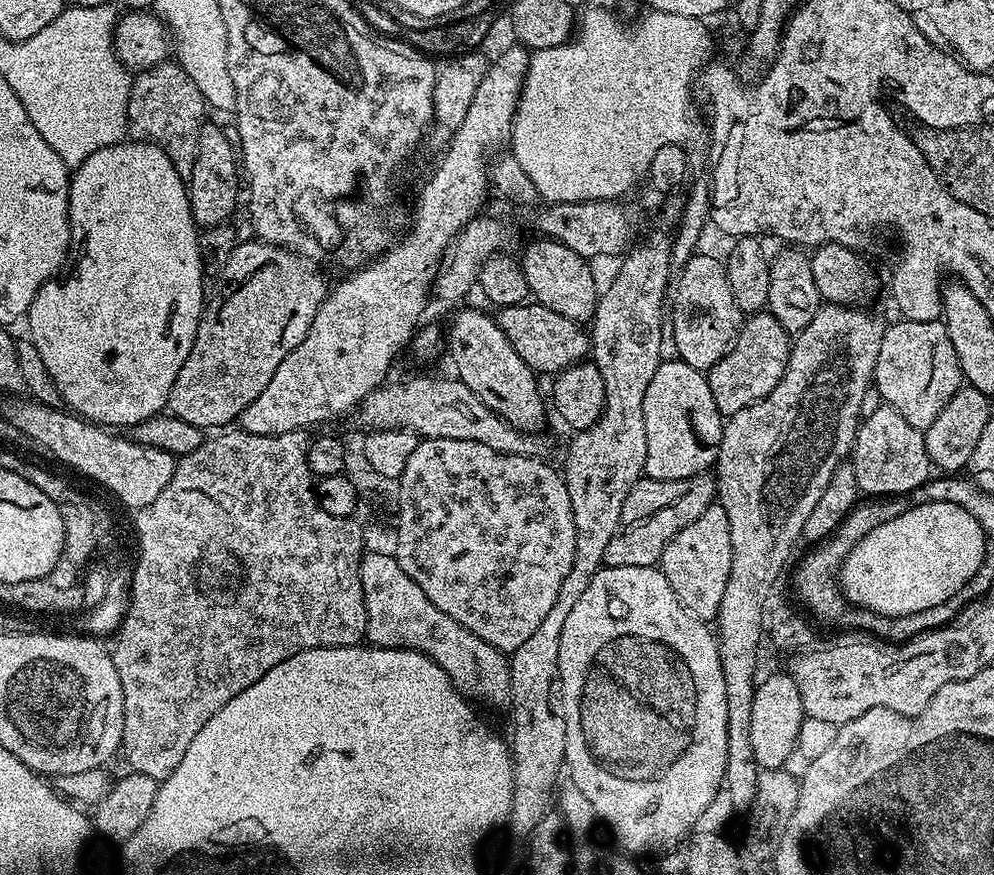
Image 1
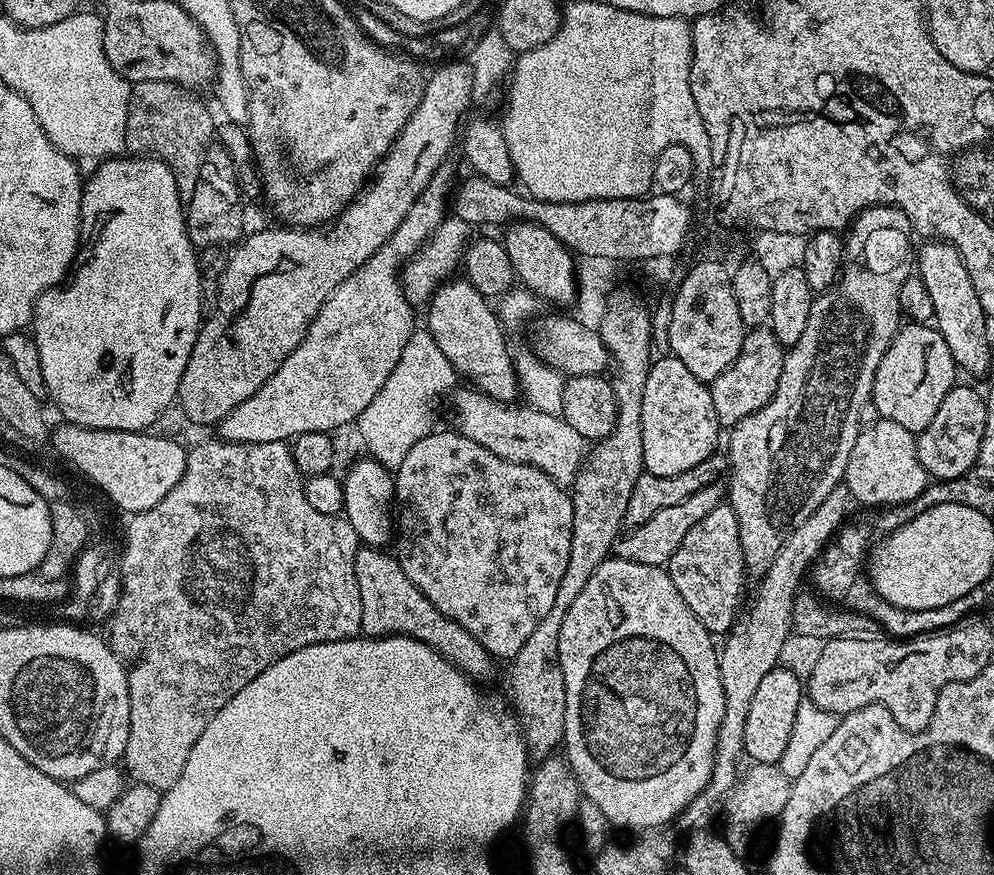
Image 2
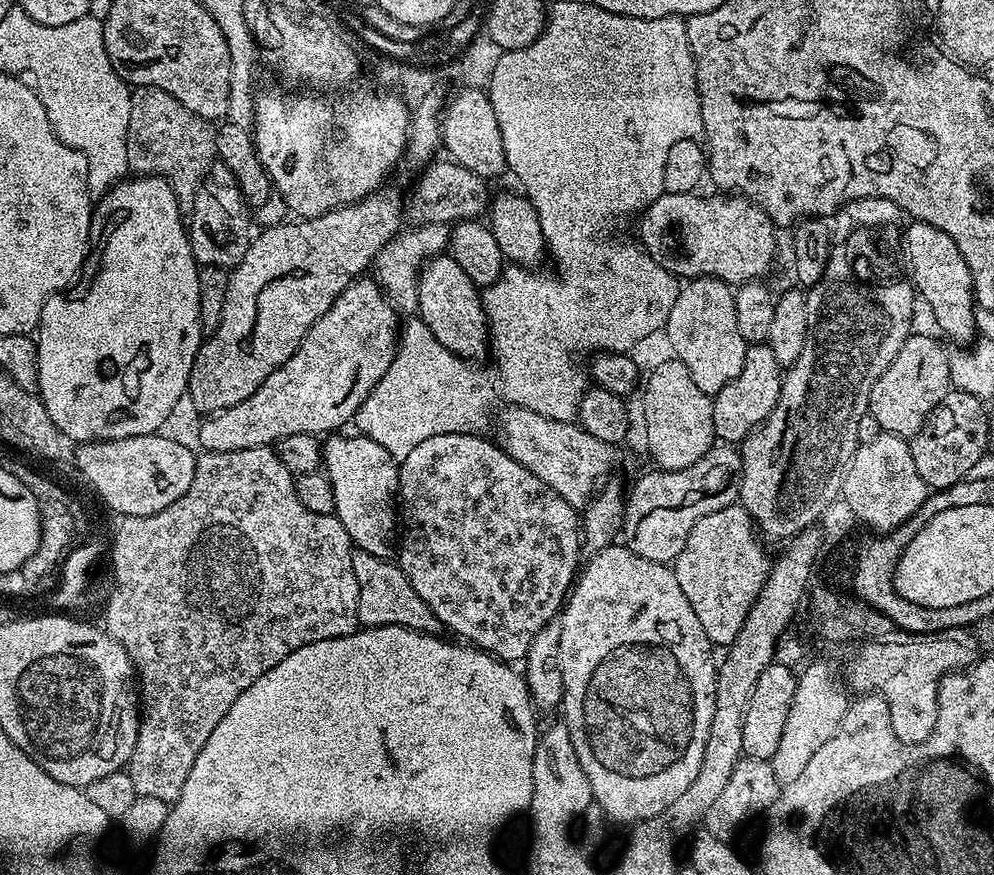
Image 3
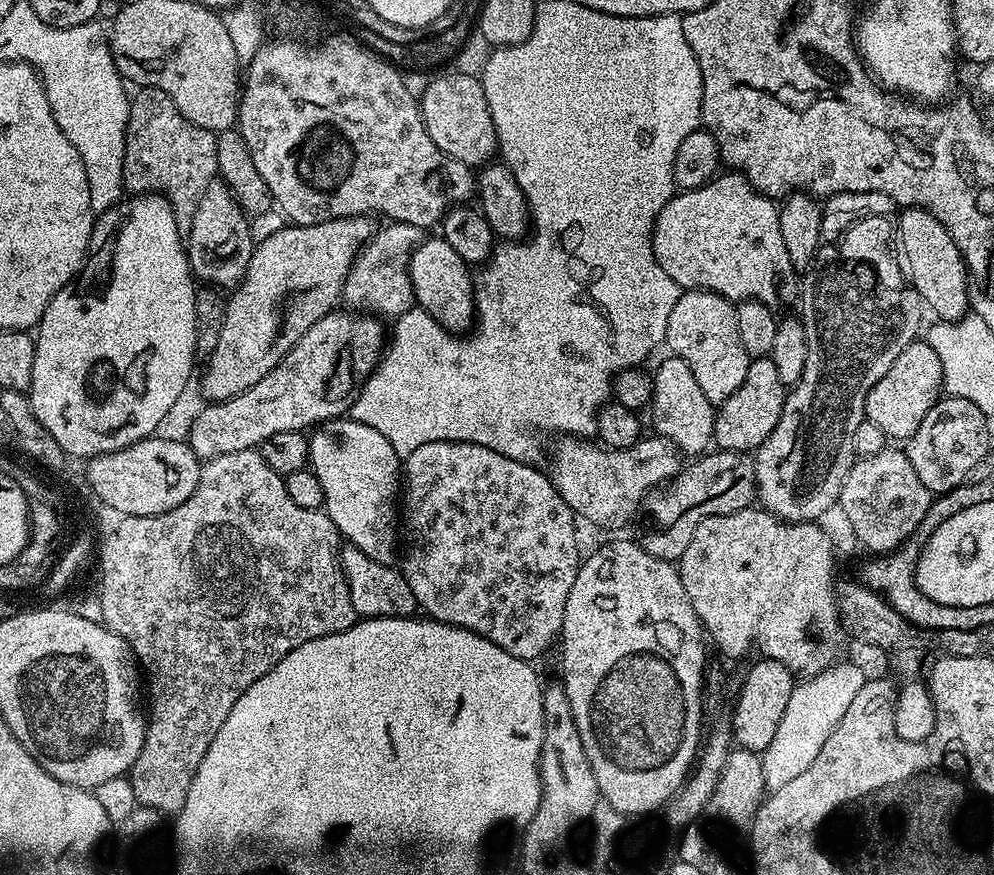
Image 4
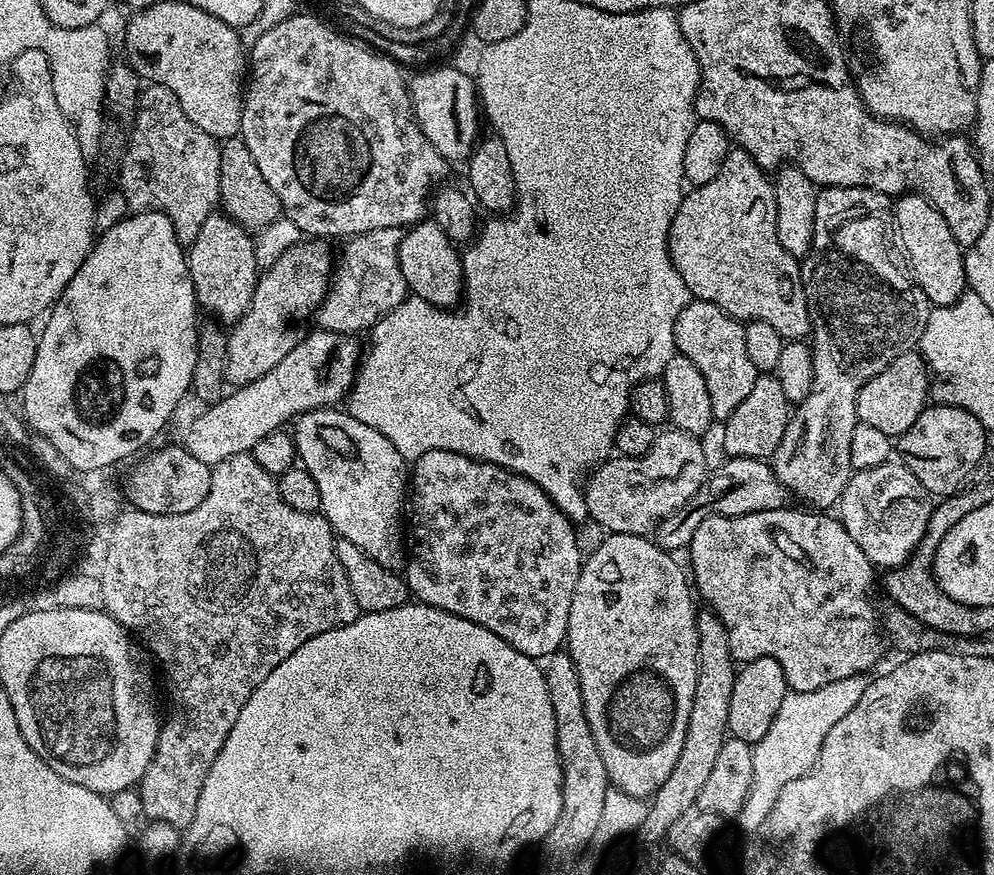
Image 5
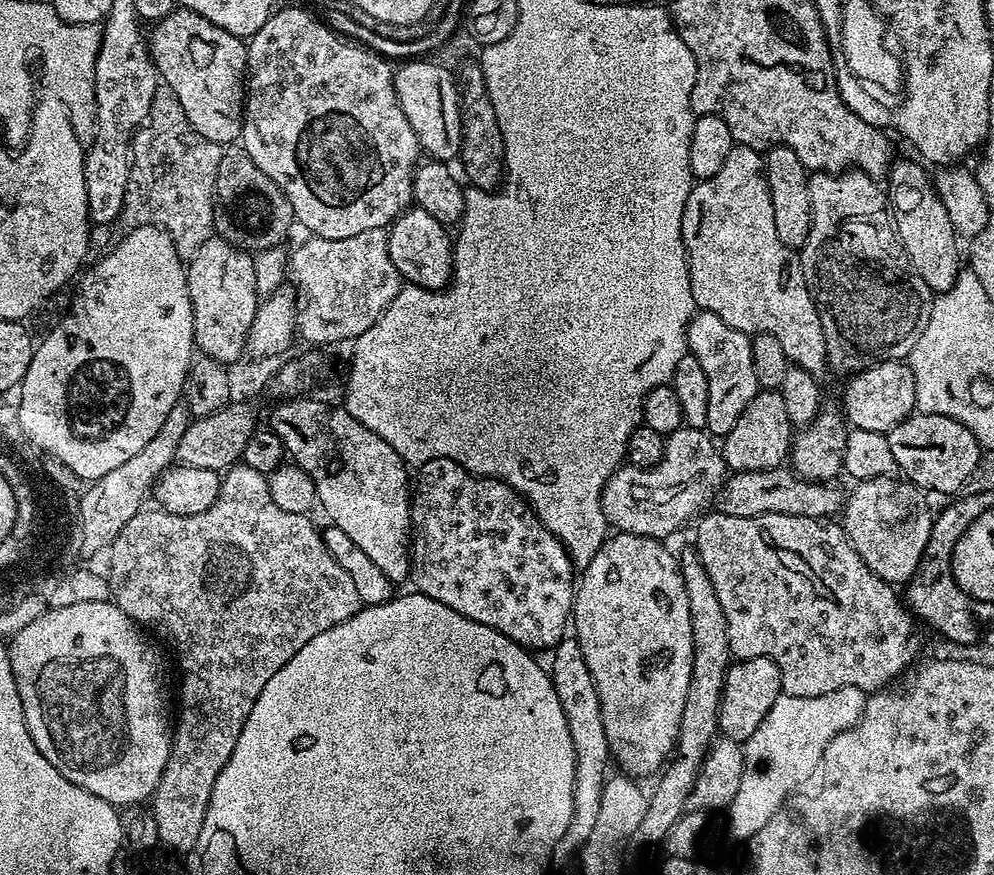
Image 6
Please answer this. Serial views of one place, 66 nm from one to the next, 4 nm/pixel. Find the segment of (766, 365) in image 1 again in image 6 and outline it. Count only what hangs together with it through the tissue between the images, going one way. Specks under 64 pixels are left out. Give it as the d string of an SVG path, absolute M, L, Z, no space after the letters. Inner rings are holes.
M760 390L742 412L742 418L722 438L724 463L733 473L779 468L789 459L794 439L794 426L786 414L779 390Z

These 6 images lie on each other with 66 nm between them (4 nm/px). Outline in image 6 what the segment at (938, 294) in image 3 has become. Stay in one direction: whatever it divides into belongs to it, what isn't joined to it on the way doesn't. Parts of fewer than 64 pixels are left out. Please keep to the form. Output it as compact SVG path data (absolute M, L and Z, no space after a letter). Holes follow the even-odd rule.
M919 163L898 164L891 169L892 188L887 189L892 222L896 225L896 237L899 238L904 255L916 276L926 282L933 294L945 292L950 290L950 286L954 286L962 270L960 248L956 245L958 237L950 222L950 214L946 214L946 206L942 206L940 195L936 193L930 179L930 172L928 176L927 167Z

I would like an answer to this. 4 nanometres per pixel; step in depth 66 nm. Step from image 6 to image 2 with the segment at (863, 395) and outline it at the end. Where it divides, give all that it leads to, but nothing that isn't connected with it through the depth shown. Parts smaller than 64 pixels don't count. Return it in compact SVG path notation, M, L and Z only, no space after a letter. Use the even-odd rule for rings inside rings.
M908 322L898 329L886 354L882 354L882 362L878 362L871 402L877 407L880 419L893 420L919 434L934 422L942 398L946 398L957 380L958 369L940 329L928 322Z

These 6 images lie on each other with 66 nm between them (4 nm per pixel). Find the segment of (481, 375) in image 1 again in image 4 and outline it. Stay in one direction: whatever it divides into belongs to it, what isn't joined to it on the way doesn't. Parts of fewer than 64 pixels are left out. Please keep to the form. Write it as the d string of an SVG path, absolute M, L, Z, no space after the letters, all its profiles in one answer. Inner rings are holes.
M426 238L414 250L408 269L416 304L426 314L430 314L434 322L438 322L447 332L453 334L467 333L473 327L476 319L474 272L465 260L458 258L450 242L442 238Z

